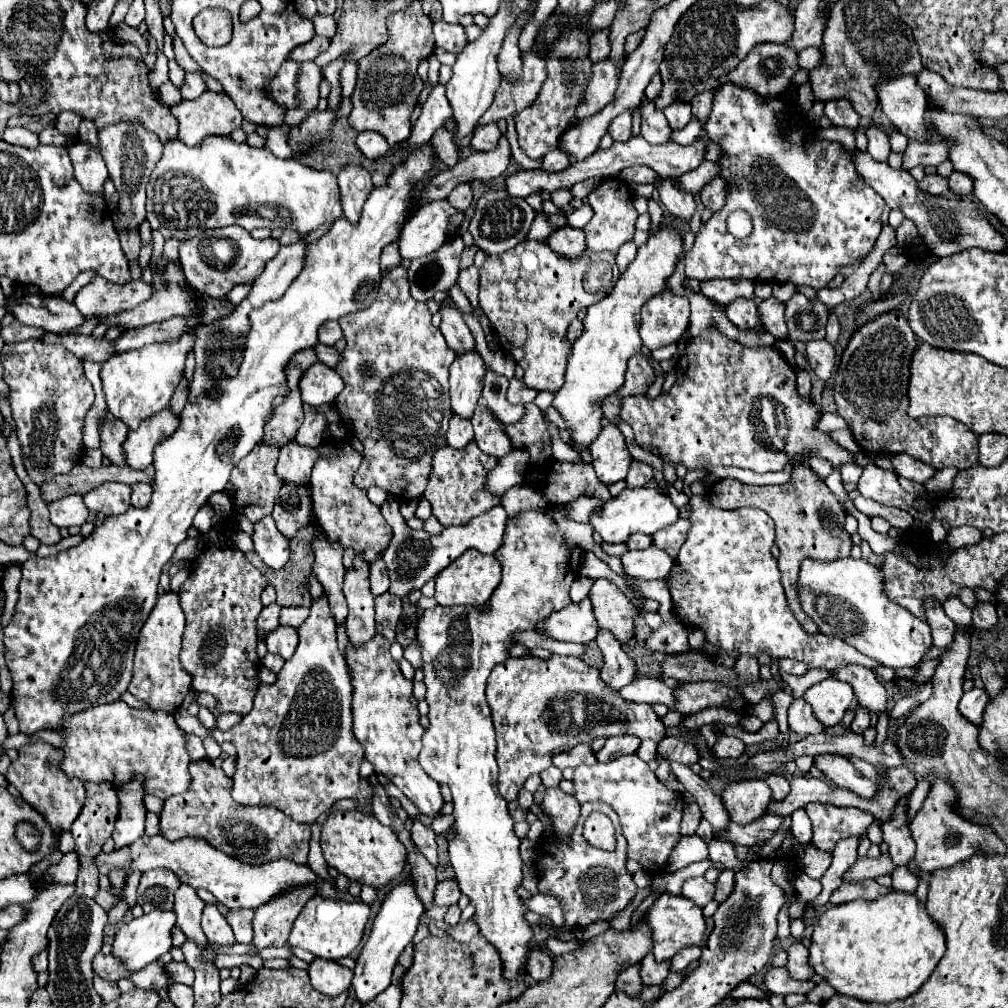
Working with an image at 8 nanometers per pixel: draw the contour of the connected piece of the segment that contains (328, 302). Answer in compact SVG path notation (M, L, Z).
M424 142L420 148L416 148L414 152L410 152L410 156L398 164L392 174L388 176L386 184L384 186L374 186L374 190L370 192L364 208L362 208L362 214L360 214L360 220L358 224L352 224L348 222L346 218L338 218L332 228L320 238L316 240L314 244L308 246L306 250L306 256L304 256L304 268L302 272L294 278L292 286L286 290L286 294L276 300L276 302L268 302L264 304L262 308L256 308L252 310L250 314L250 322L252 322L252 330L250 334L246 336L244 340L244 360L240 364L240 370L234 378L220 378L216 382L216 388L222 390L222 396L216 396L216 392L210 392L210 396L202 396L196 404L186 404L184 412L182 412L182 418L180 418L180 428L166 440L166 442L160 442L154 450L154 468L156 468L156 480L154 480L154 492L152 492L152 500L150 500L150 506L148 508L132 508L126 512L126 514L120 514L120 516L110 516L104 520L102 526L98 526L82 544L74 546L74 548L68 548L68 550L62 550L54 556L46 556L46 558L30 558L22 564L22 580L20 580L20 586L18 586L18 604L14 608L14 616L12 616L12 622L4 628L4 646L6 646L6 666L8 666L8 672L12 676L12 692L10 692L10 698L14 702L14 712L16 712L16 718L20 722L20 732L24 732L26 736L32 736L36 730L56 730L60 726L60 720L64 720L64 716L74 716L76 712L84 712L96 704L108 704L108 702L116 702L120 700L120 696L128 690L128 684L132 680L132 658L134 658L134 646L136 646L136 640L138 640L138 632L140 628L144 626L146 618L148 618L148 612L152 612L154 604L156 604L156 596L158 596L158 578L162 574L162 568L164 564L172 558L176 546L186 540L186 530L192 526L192 518L194 514L208 502L210 494L214 492L222 492L228 482L230 482L230 472L232 468L262 440L262 434L264 434L264 424L266 420L270 418L272 414L272 406L274 406L274 400L278 396L284 396L288 394L288 386L286 386L286 374L284 374L284 366L288 364L288 360L304 350L304 348L310 348L318 342L318 328L320 324L324 324L326 320L338 320L340 316L348 314L348 312L356 312L356 310L364 310L368 308L374 300L376 300L376 294L378 294L378 286L380 286L380 254L382 254L382 248L396 242L398 236L400 236L400 228L406 224L406 220L414 214L414 186L426 178L432 168L436 166L436 150L432 146L432 142Z

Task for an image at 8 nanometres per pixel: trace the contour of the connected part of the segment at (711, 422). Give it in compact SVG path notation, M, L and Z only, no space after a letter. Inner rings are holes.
M704 332L704 336L696 336L696 340L688 340L686 350L680 356L680 372L678 372L678 380L674 382L672 390L668 394L660 394L654 400L648 400L646 396L628 396L628 398L624 398L620 418L626 420L632 426L638 446L642 446L644 450L648 450L650 446L656 446L660 458L668 458L674 464L682 462L688 470L700 468L704 472L710 472L712 466L738 466L738 468L752 470L756 474L778 472L778 470L784 470L788 456L800 454L804 450L812 450L812 456L822 456L822 458L832 462L834 472L826 478L826 486L844 504L846 512L852 514L858 520L858 534L860 534L862 540L868 542L872 552L874 554L886 554L886 552L892 552L892 550L898 552L898 554L904 552L904 556L912 564L916 564L918 568L928 568L928 558L926 556L920 556L912 548L908 550L908 546L902 546L898 540L892 540L888 534L874 532L872 526L870 526L870 518L856 510L854 502L848 498L848 492L844 490L844 484L842 484L842 478L840 478L840 466L846 464L846 462L852 462L852 460L856 460L860 466L866 466L868 462L874 460L874 456L866 456L862 452L852 454L852 452L840 448L830 438L830 434L822 434L822 432L814 430L814 424L820 418L820 414L816 410L816 404L812 400L804 400L804 398L798 396L798 392L796 392L796 374L794 374L792 366L782 358L782 354L776 348L744 348L742 344L736 344L734 340L728 340L728 336L720 336L720 332ZM762 396L766 396L770 400L776 400L784 408L786 424L788 424L786 442L762 442L762 434L758 430L754 430L754 426L752 426L752 400L762 398Z

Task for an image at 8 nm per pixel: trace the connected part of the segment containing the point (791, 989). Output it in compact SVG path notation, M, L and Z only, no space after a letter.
M770 968L766 970L764 974L764 986L770 994L780 994L780 996L786 996L786 994L808 994L814 984L804 980L792 980L788 976L788 970L786 968Z

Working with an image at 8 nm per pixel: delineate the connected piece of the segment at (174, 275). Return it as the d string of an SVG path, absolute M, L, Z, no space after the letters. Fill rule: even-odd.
M152 260L152 272L154 272L154 288L156 294L146 300L144 304L138 304L132 310L124 310L118 314L110 314L104 318L98 318L100 324L106 326L124 326L124 328L140 328L144 324L162 322L172 316L186 314L190 310L190 292L184 288L184 272L178 264L170 262L166 268L166 278L170 280L170 286L164 288L162 280L156 272L154 260Z

